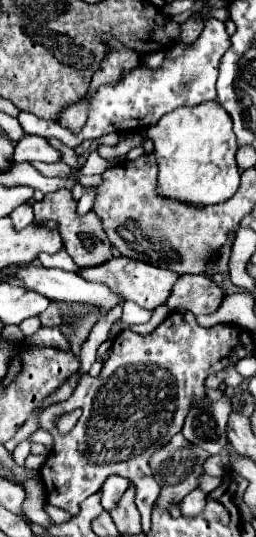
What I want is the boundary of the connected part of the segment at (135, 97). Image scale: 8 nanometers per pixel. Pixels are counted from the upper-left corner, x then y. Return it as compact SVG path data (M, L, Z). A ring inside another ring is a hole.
M207 19L203 33L195 43L191 43L189 49L185 49L183 55L169 59L165 57L161 67L157 71L151 71L147 63L139 63L133 71L125 73L121 81L117 83L105 83L101 85L89 105L89 117L81 131L69 131L57 121L45 121L35 117L33 113L21 113L19 121L25 133L29 135L41 135L41 137L57 137L67 147L75 149L85 139L97 139L107 133L137 133L139 129L145 131L145 127L153 127L159 123L163 115L169 111L175 111L177 107L195 107L207 101L215 101L215 81L219 75L219 63L221 55L229 49L229 35L225 31L225 23L217 19Z

